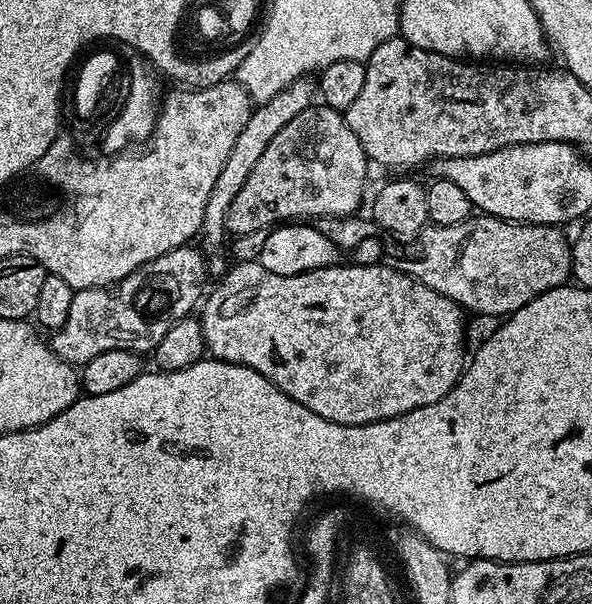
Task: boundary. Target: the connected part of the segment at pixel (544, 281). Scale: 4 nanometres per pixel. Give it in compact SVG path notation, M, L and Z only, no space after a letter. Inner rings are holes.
M484 214L470 215L468 220L459 222L455 226L439 226L438 224L429 224L421 229L416 240L408 245L409 261L403 265L404 271L412 276L421 284L426 284L431 290L435 290L441 296L445 296L448 300L454 300L456 304L460 304L462 309L478 312L481 316L497 316L496 318L504 318L510 316L515 310L519 310L523 306L527 306L527 302L531 302L539 294L543 294L552 288L562 287L570 279L573 270L573 250L571 247L570 237L565 237L560 227L551 224L514 224L512 220L501 220L497 216L487 216Z

